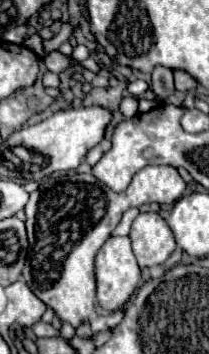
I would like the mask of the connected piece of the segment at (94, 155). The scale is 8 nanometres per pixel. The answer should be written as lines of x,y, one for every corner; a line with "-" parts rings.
103,139
99,145
95,145
95,147
93,147
93,149
87,153
85,161
87,161
87,163
93,167
93,165
95,165
95,163
97,163
97,161
99,161
99,159
101,159
101,157
103,157
103,155
109,151
109,149
111,149
111,141

